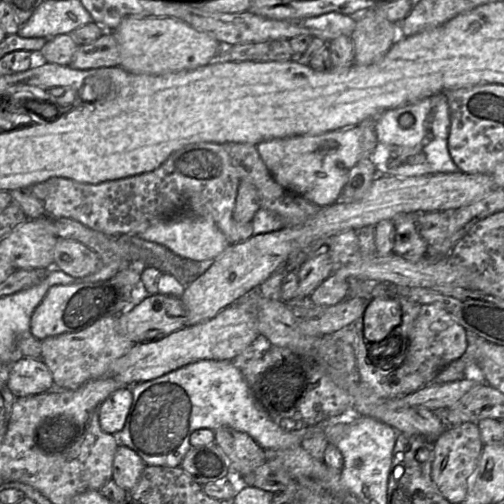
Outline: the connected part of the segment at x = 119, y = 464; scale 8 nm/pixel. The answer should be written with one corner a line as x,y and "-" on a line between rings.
120,444
113,460
112,479
119,487
129,492
137,484
145,466
135,451

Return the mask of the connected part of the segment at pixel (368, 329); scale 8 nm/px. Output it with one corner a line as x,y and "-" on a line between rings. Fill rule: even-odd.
376,297
368,305
364,313
364,329
366,336
377,337
390,334
401,322
402,308
398,301
385,297

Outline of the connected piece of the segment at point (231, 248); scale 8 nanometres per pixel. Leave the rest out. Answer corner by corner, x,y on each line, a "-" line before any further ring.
435,173
398,178
380,175
358,201
336,202
321,209
314,217
296,227
282,228
270,233
253,235
249,239
230,244
199,277
189,283
181,298
186,309
186,326
192,326
215,317
238,298
259,286
290,257
291,253
304,249
312,242
347,230
358,231
362,227
377,225
398,215
425,212
452,212
482,198
496,188
491,176
482,173

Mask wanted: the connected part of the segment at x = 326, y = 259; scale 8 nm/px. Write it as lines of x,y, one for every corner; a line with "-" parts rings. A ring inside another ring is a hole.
327,253
306,260
298,270
299,285
296,298
309,298
333,269
334,264

